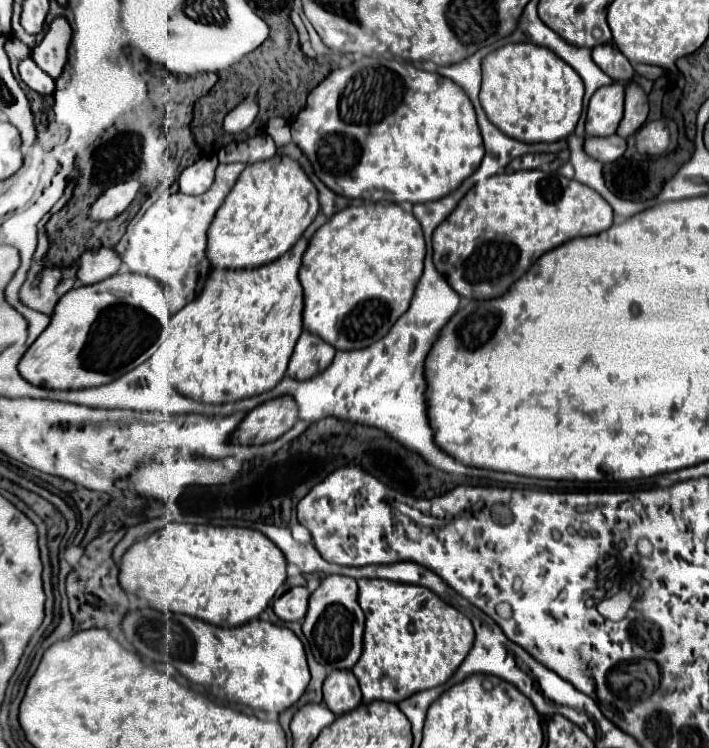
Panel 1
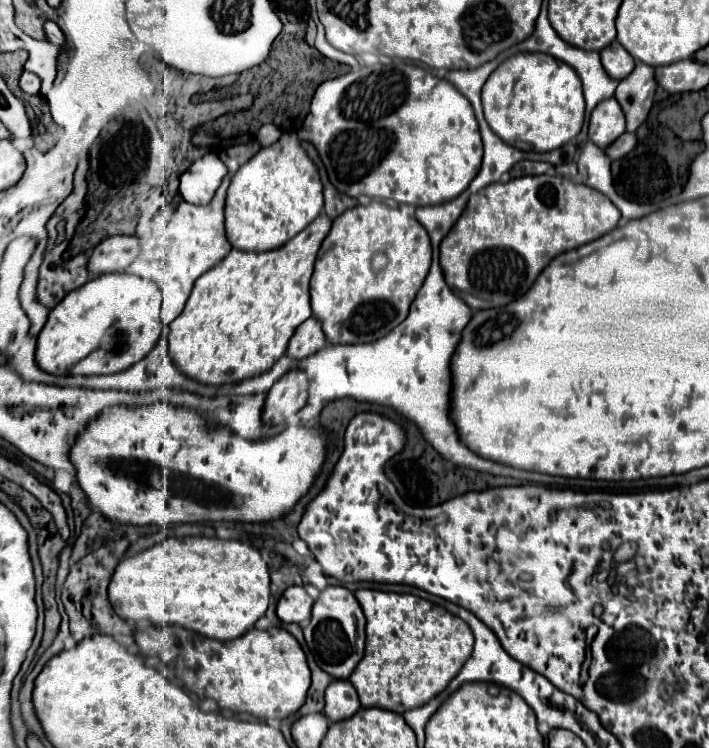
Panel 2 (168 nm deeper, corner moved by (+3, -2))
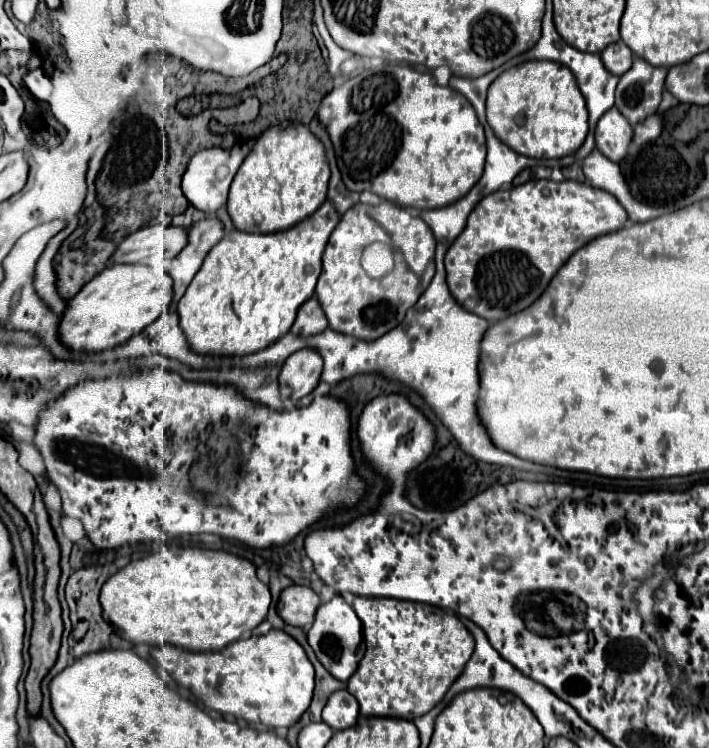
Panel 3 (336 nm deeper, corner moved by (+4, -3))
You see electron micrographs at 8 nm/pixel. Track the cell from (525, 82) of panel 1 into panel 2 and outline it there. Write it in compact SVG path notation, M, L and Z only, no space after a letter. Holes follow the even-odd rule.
M524 52L502 62L482 88L484 116L510 146L524 152L550 152L576 138L584 124L584 96L576 72L542 52Z

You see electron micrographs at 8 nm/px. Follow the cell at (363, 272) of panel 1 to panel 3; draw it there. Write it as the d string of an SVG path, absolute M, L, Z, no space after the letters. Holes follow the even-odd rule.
M381 201L379 205L357 203L345 215L341 215L337 227L329 237L329 243L323 253L323 271L317 281L315 297L321 303L321 309L325 311L329 327L333 331L343 335L353 335L363 341L375 341L385 333L389 333L391 329L395 329L405 319L405 313L417 303L419 295L427 289L429 281L433 279L433 273L435 273L435 239L431 229L421 217L413 217L407 209L389 201ZM369 243L385 243L393 249L393 271L387 277L373 279L363 271L361 251Z

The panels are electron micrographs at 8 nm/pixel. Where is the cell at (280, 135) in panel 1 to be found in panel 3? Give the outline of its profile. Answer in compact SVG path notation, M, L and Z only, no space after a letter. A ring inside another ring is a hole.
M249 139L245 143L237 143L233 149L229 151L223 151L219 147L213 147L213 149L205 149L195 154L195 157L189 161L189 167L183 175L183 195L187 197L187 201L203 211L203 213L209 213L213 215L217 209L221 209L227 201L227 191L229 191L229 185L237 173L237 169L241 167L243 159L249 155L249 149L255 145L255 139Z

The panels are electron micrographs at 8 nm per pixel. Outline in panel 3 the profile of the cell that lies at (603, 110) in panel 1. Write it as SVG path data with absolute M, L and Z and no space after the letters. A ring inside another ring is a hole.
M611 107L595 127L595 145L605 157L619 163L627 153L631 135L633 127L629 121L619 113L619 109Z

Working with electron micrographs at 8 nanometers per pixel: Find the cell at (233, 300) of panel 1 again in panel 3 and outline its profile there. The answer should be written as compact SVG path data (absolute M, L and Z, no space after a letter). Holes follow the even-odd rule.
M325 201L311 217L287 231L271 235L251 235L235 229L229 231L219 241L219 245L209 251L199 273L177 305L179 327L183 329L183 333L187 333L187 343L191 345L191 349L195 349L195 353L199 355L217 357L249 355L257 353L259 349L267 349L267 345L273 345L279 337L287 335L291 331L291 325L295 323L299 307L315 293L315 283L321 273L321 255L337 223L339 215L335 207Z

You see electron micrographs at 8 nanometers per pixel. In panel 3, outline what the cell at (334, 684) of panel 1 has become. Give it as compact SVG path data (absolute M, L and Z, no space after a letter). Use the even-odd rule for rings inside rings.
M347 689L335 691L323 709L323 721L335 731L353 727L357 723L357 717L359 717L359 703Z

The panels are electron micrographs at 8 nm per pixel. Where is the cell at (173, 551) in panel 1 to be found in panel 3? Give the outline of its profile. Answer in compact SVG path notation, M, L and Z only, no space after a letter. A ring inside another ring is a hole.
M163 547L161 551L131 561L101 589L103 615L121 639L147 645L177 645L189 651L219 651L257 627L269 609L269 587L259 581L251 561L226 551L198 547Z

